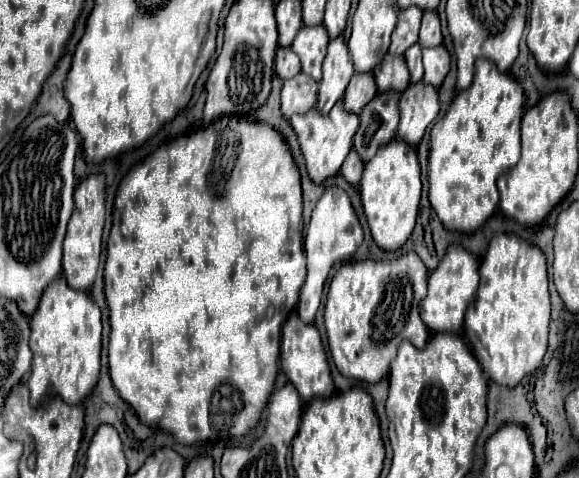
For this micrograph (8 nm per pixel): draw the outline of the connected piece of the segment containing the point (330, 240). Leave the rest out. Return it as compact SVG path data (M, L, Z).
M338 187L326 189L326 193L320 197L320 201L316 203L316 207L312 211L312 219L310 219L310 225L308 225L306 235L304 235L304 251L306 251L306 259L308 259L308 277L306 277L306 283L300 291L300 303L298 303L298 315L302 317L302 321L306 321L306 323L314 321L314 315L322 303L324 283L330 275L332 265L338 259L356 253L358 245L362 243L362 237L364 237L362 227L358 223L358 217L352 209L348 195Z

